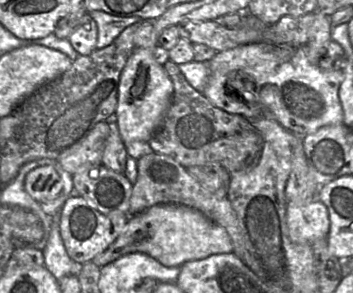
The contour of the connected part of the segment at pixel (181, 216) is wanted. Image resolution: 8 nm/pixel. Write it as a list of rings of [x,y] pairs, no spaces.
[[[158,204],[140,214],[128,216],[123,232],[92,261],[101,268],[135,252],[149,255],[167,267],[181,267],[188,261],[233,252],[233,244],[227,231],[200,211],[185,205]]]

